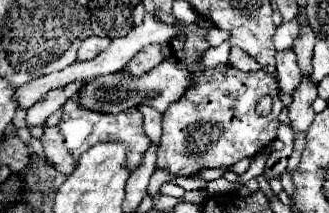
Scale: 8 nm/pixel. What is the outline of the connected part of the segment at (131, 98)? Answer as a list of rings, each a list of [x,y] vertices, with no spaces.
[[[161,61],[155,69],[151,69],[149,73],[141,75],[141,77],[131,77],[131,79],[123,79],[115,73],[111,75],[101,75],[93,81],[87,83],[85,87],[85,95],[81,95],[81,103],[87,109],[93,111],[103,111],[103,113],[119,113],[125,111],[129,107],[135,107],[139,103],[145,103],[153,109],[157,109],[159,113],[165,113],[165,109],[177,101],[177,97],[181,97],[181,93],[185,93],[185,89],[189,89],[189,85],[193,85],[193,75],[187,69],[179,69],[169,61]]]

